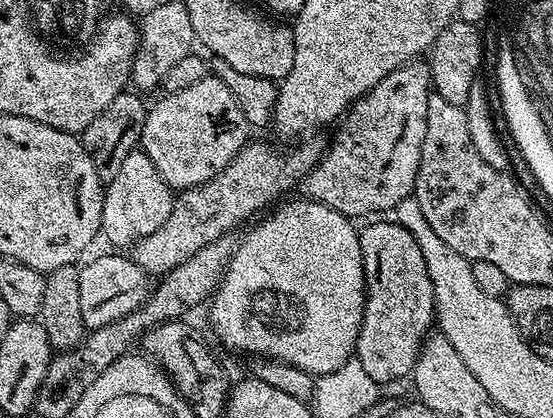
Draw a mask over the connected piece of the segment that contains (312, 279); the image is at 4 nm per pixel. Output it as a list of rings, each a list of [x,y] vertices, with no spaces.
[[[308,200],[300,201],[286,201],[281,204],[286,204],[286,206],[278,205],[276,209],[269,212],[274,212],[274,214],[266,213],[260,219],[262,222],[254,230],[246,232],[245,238],[243,234],[243,237],[238,241],[237,249],[229,255],[229,261],[211,295],[208,306],[210,305],[209,314],[213,317],[213,334],[227,349],[238,350],[241,354],[262,354],[263,357],[269,358],[265,360],[285,362],[288,366],[294,366],[308,374],[320,376],[335,372],[335,368],[339,368],[354,357],[357,349],[357,333],[361,331],[361,321],[365,311],[365,269],[363,268],[361,236],[358,227],[350,219],[335,212],[335,208],[327,208],[327,204]]]

